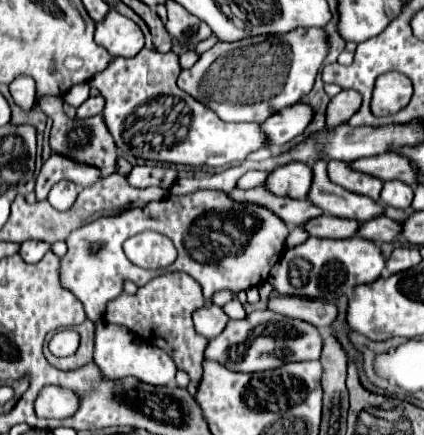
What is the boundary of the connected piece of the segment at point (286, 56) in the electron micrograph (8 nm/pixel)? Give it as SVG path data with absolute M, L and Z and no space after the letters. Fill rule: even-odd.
M299 27L285 35L257 35L257 37L241 39L237 43L221 41L215 47L211 47L209 51L205 51L191 69L183 69L177 79L177 85L183 91L187 91L191 97L195 97L201 103L205 103L207 107L211 107L223 121L263 123L269 115L301 101L313 89L315 77L317 77L319 69L323 67L327 53L329 53L327 33L321 27L309 27L309 29Z

